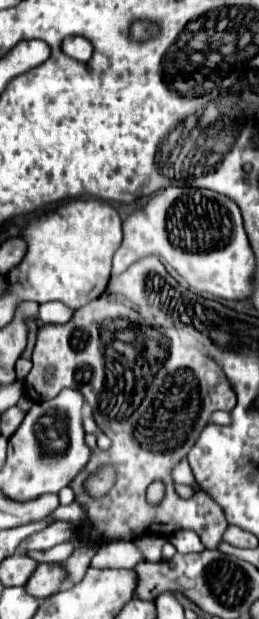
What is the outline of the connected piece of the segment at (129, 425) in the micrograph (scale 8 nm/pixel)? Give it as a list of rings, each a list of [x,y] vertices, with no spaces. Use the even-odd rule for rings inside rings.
[[[105,296],[85,304],[79,308],[73,318],[67,324],[51,324],[43,326],[37,336],[37,344],[33,350],[33,368],[25,384],[25,392],[33,402],[51,400],[55,398],[63,388],[77,388],[83,392],[85,400],[93,408],[93,416],[101,432],[105,432],[111,438],[111,448],[107,452],[93,452],[85,468],[69,482],[69,488],[75,492],[75,502],[83,506],[87,512],[87,524],[85,520],[77,528],[79,534],[87,534],[89,542],[97,542],[97,530],[105,530],[109,534],[109,540],[135,540],[143,534],[159,534],[159,536],[171,536],[175,530],[189,528],[195,530],[209,550],[217,550],[217,544],[223,540],[225,532],[225,518],[221,506],[215,506],[215,502],[209,500],[183,500],[175,492],[175,484],[171,478],[171,470],[177,462],[187,458],[189,450],[197,442],[201,430],[209,424],[209,418],[215,410],[231,412],[235,406],[235,392],[229,386],[221,366],[213,362],[209,356],[199,352],[195,346],[187,346],[177,334],[167,334],[167,348],[161,348],[161,356],[157,356],[155,348],[149,346],[149,336],[145,336],[145,328],[137,322],[137,316],[131,316],[131,308],[123,304],[113,304]],[[47,366],[55,368],[55,374],[51,380],[43,380],[43,370]],[[113,464],[117,468],[117,482],[111,488],[111,492],[99,500],[93,500],[83,490],[83,482],[89,474],[93,474],[99,466]],[[153,480],[165,480],[167,484],[167,496],[159,506],[151,506],[145,498],[145,490]]]

